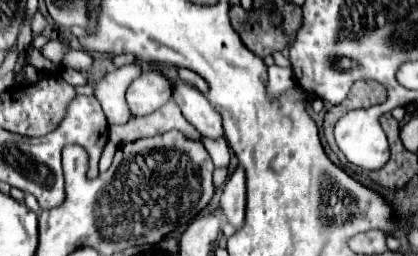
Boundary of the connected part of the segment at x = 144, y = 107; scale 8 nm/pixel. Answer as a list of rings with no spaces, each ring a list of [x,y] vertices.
[[[156,70],[142,72],[126,92],[126,102],[130,106],[132,116],[148,116],[160,106],[164,106],[168,98],[168,78],[164,78]]]

